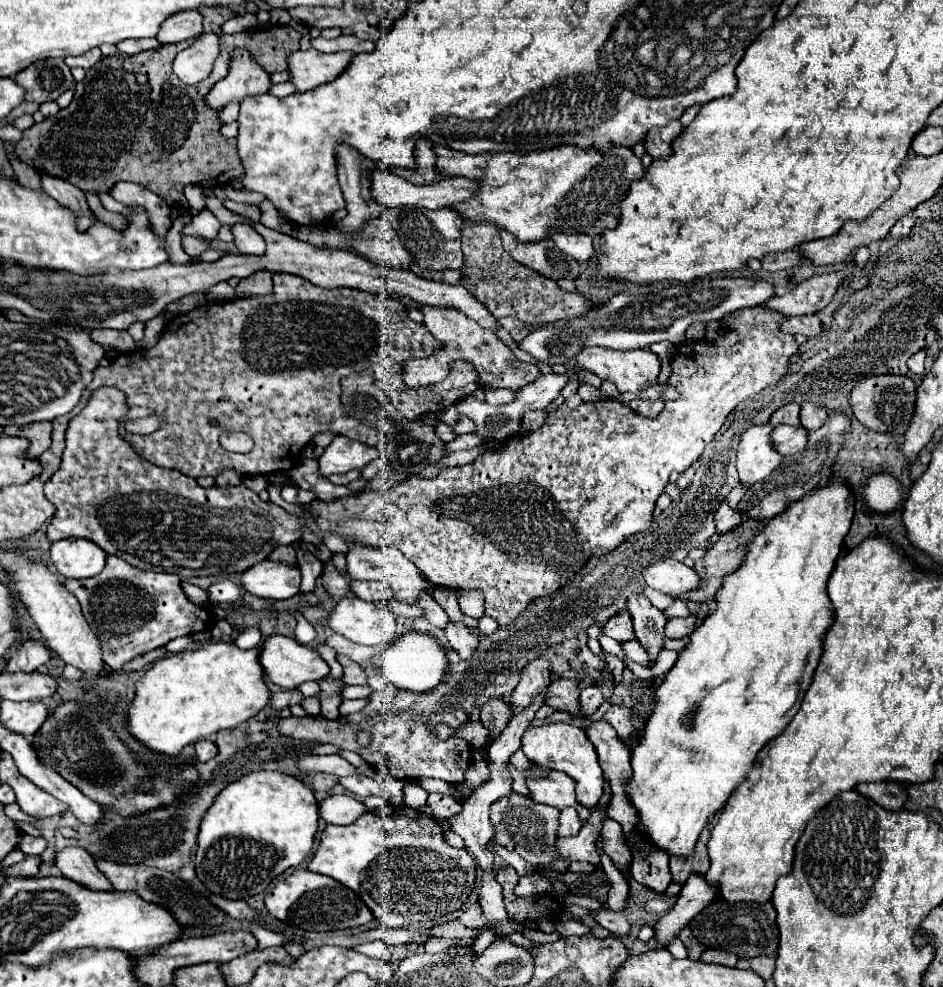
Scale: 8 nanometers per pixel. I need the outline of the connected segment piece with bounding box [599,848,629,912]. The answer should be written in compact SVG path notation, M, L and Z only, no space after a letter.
M599 848L599 854L601 854L601 866L603 866L607 878L609 878L611 884L613 884L611 896L609 896L609 900L607 900L607 906L609 906L611 910L615 910L615 912L623 912L623 910L625 910L625 898L627 898L627 892L629 892L629 884L627 884L627 880L623 878L623 874L613 866L611 858L603 854L601 848Z

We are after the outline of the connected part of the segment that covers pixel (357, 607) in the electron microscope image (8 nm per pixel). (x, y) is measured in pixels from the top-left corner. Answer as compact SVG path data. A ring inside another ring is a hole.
M341 598L329 614L327 626L351 642L389 646L395 638L395 614L361 598Z

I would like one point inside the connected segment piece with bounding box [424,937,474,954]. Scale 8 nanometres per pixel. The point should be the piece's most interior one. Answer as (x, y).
(433, 945)

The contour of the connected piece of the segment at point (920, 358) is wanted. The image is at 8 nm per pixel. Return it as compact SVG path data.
M919 350L917 354L913 354L909 360L907 360L907 366L909 366L909 370L913 372L913 374L919 374L919 376L923 376L925 374L925 350Z

